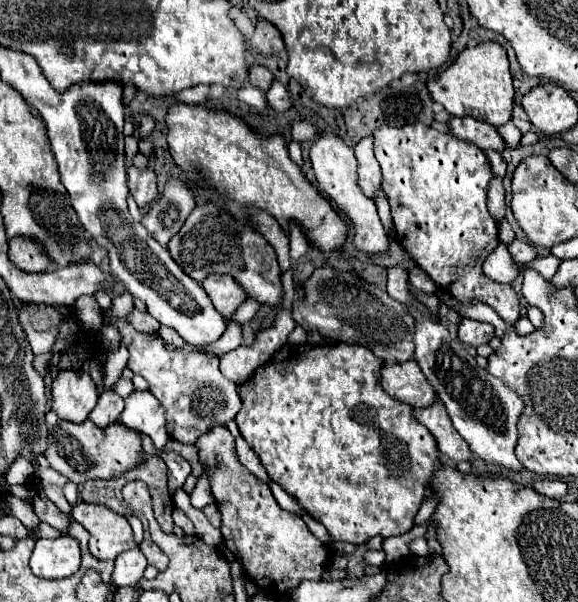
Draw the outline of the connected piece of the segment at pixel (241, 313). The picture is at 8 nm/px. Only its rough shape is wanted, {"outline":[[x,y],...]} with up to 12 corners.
{"outline":[[246,299],[234,315],[226,317],[226,325],[248,323],[256,311],[258,303]]}

